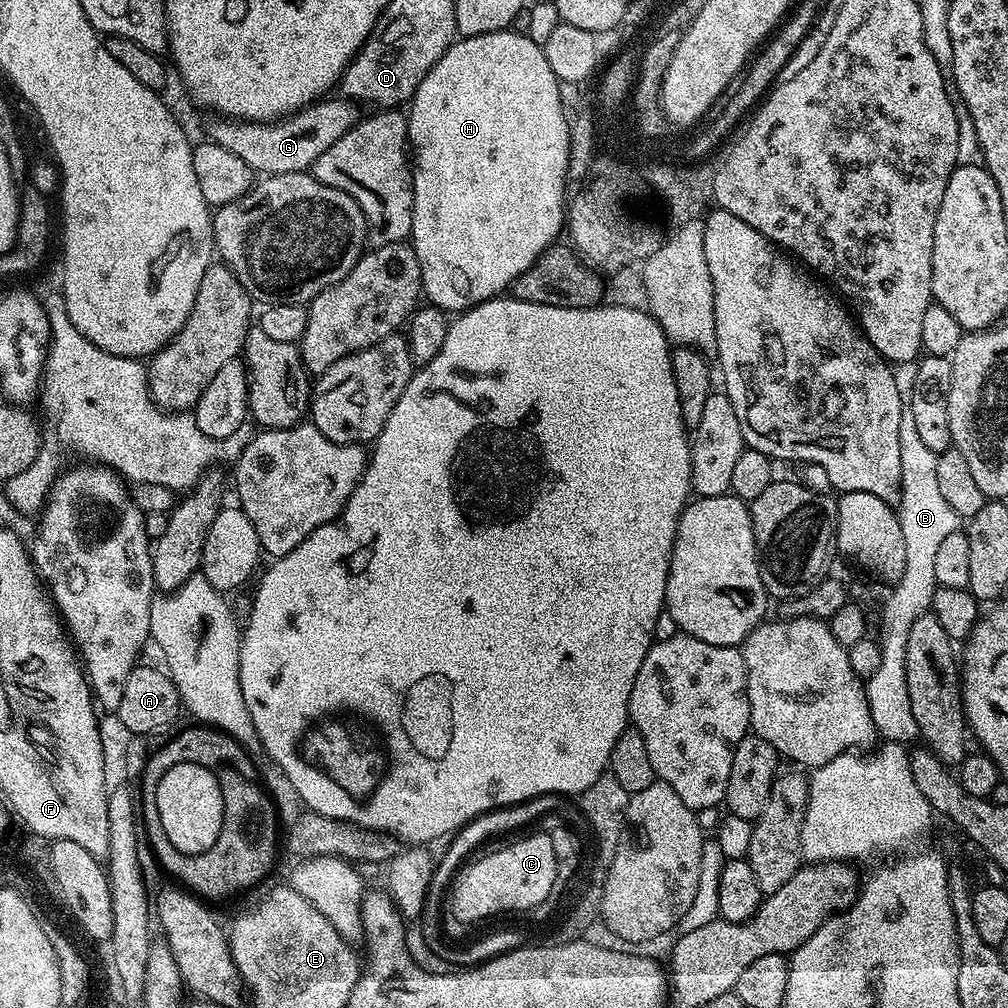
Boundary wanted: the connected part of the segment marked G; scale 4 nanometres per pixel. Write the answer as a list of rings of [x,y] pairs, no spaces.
[[[321,98],[301,108],[300,111],[293,112],[290,116],[282,116],[279,120],[267,122],[212,118],[208,124],[207,139],[218,146],[226,146],[226,150],[230,150],[230,154],[238,154],[238,158],[242,158],[242,162],[246,162],[246,166],[250,166],[253,173],[277,176],[287,172],[306,172],[311,169],[314,161],[322,158],[322,154],[326,154],[326,150],[330,150],[330,146],[334,146],[334,142],[338,142],[338,138],[342,138],[342,134],[346,134],[352,129],[362,116],[362,112],[359,112],[361,109],[349,99],[328,99],[332,98]]]

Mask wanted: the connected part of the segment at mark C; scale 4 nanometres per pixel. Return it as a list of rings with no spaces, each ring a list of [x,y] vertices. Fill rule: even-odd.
[[[544,832],[524,836],[497,852],[488,852],[481,860],[465,863],[454,877],[455,911],[471,922],[496,916],[499,912],[520,912],[546,900],[555,882],[555,856],[551,838]]]

